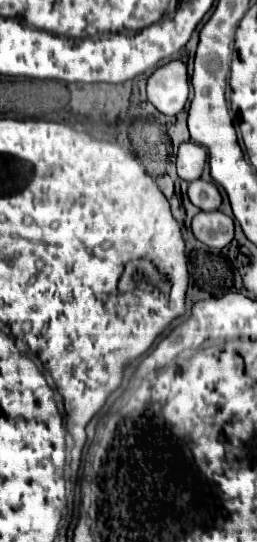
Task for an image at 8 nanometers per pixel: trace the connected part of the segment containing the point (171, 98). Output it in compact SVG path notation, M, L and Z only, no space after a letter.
M180 60L160 66L148 78L148 100L168 116L174 116L184 110L190 94L188 72Z

